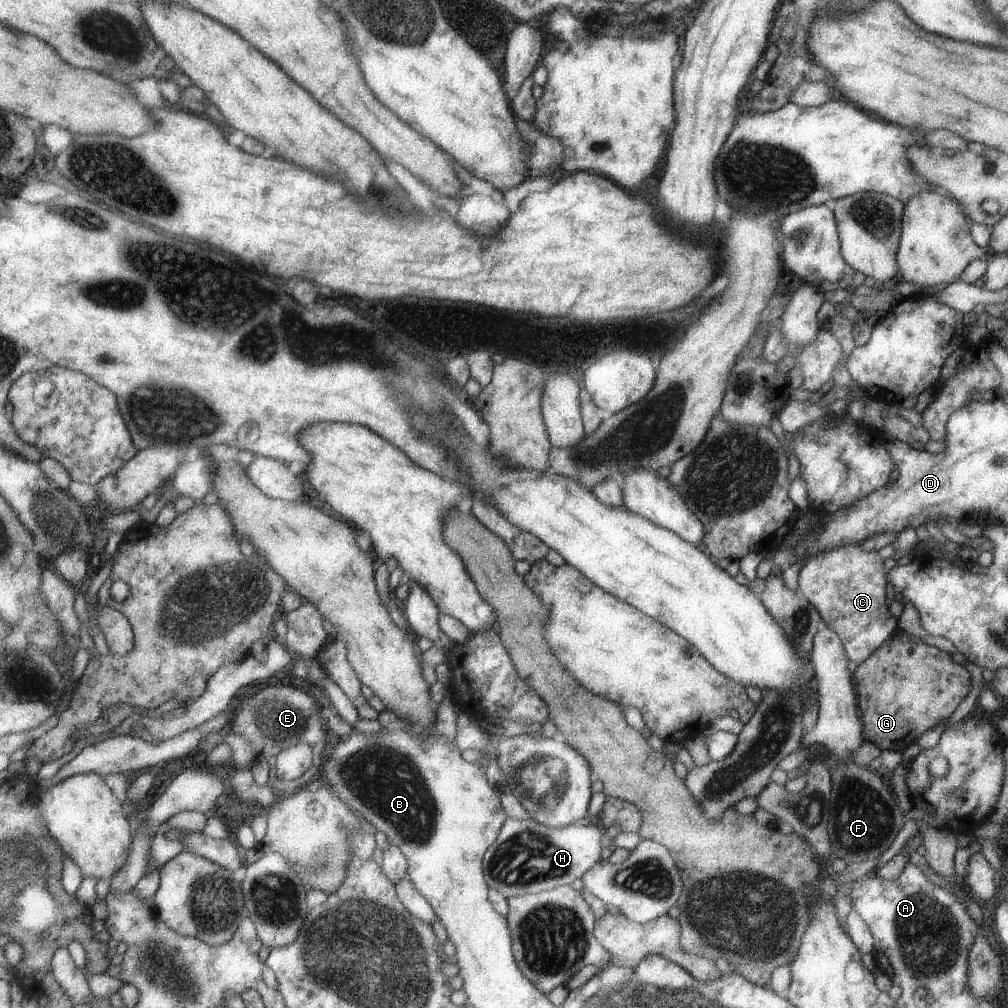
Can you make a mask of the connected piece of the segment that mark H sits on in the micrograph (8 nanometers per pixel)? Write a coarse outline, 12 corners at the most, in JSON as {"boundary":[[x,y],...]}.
{"boundary":[[510,818],[485,857],[510,899],[582,880],[601,826]]}

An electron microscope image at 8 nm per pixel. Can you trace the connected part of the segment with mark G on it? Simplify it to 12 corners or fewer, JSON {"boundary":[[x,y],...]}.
{"boundary":[[905,631],[853,674],[867,741],[903,753],[972,688]]}

